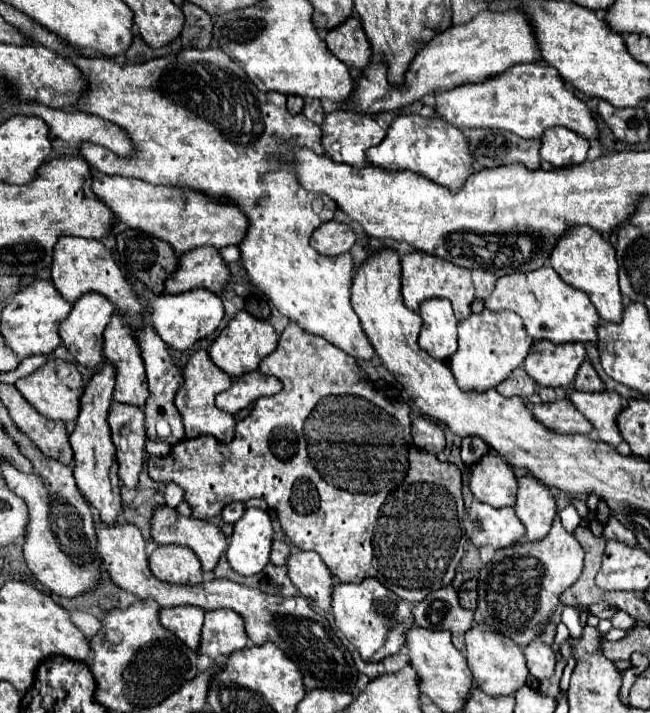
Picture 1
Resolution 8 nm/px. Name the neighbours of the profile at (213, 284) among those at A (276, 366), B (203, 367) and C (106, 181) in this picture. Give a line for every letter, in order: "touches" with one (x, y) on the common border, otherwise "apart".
A: apart
B: apart
C: touches (199, 247)

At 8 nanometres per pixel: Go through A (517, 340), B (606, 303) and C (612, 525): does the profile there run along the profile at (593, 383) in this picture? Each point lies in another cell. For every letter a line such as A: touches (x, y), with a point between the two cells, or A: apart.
A: apart
B: apart
C: apart

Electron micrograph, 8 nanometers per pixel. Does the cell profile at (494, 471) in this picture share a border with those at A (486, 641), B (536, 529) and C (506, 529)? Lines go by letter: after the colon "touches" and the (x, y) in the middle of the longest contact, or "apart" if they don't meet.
A: apart
B: touches (515, 492)
C: touches (490, 504)

